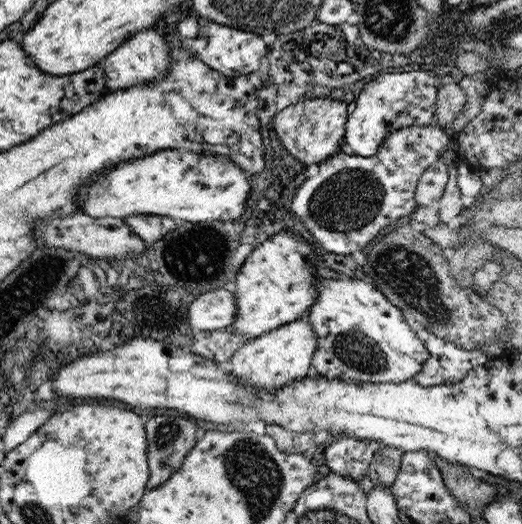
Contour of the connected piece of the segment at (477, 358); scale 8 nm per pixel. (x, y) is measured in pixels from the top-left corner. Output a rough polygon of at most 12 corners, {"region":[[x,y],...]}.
{"region":[[401,310],[430,352],[420,386],[460,382],[487,357],[446,342]]}

